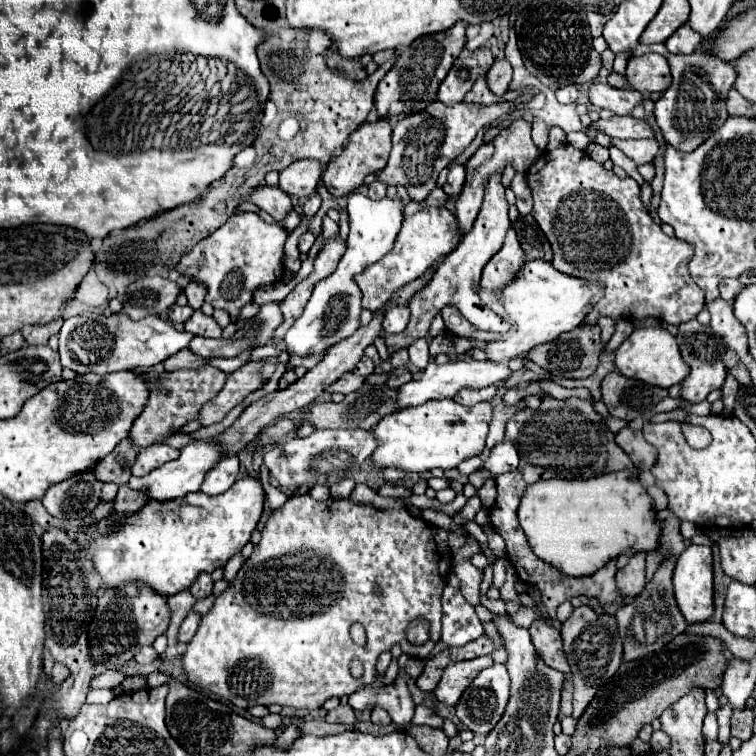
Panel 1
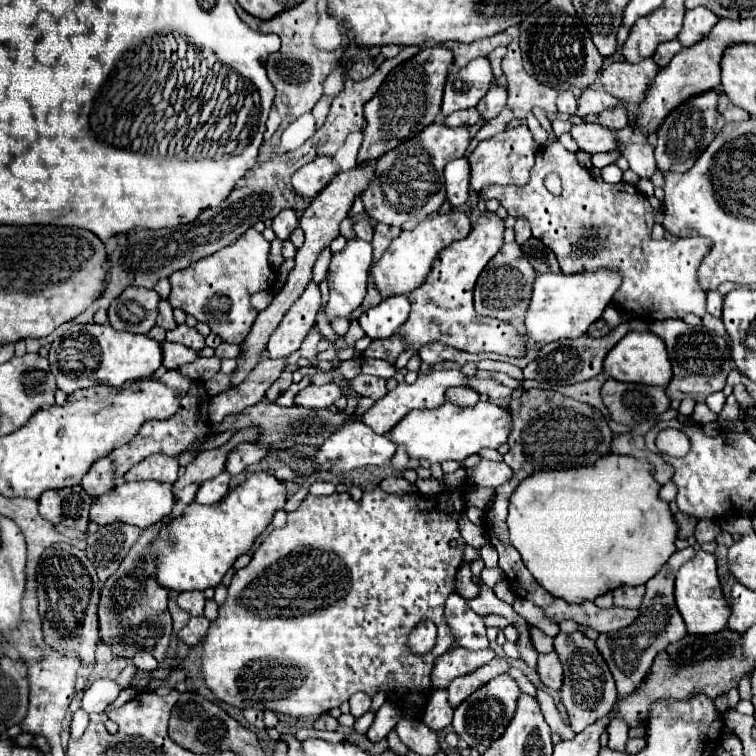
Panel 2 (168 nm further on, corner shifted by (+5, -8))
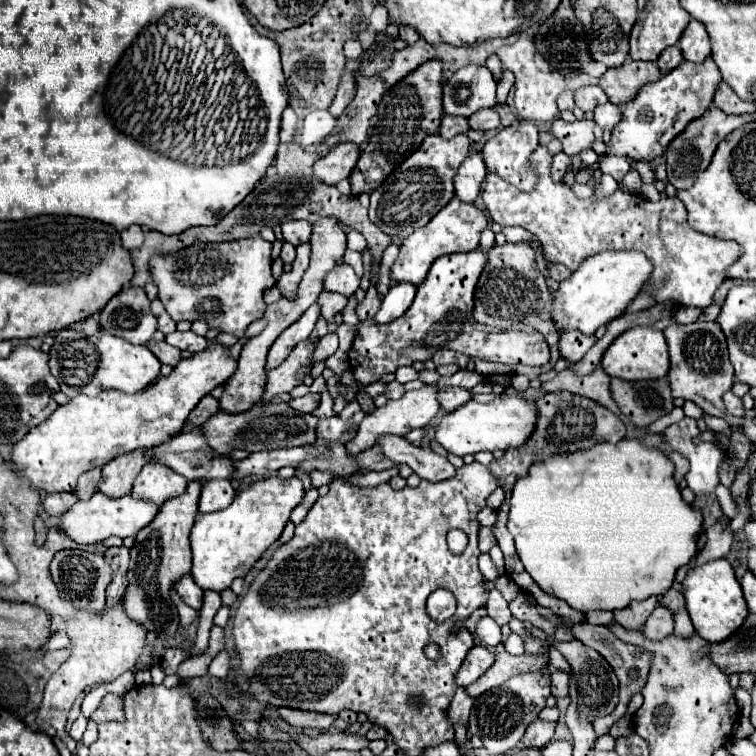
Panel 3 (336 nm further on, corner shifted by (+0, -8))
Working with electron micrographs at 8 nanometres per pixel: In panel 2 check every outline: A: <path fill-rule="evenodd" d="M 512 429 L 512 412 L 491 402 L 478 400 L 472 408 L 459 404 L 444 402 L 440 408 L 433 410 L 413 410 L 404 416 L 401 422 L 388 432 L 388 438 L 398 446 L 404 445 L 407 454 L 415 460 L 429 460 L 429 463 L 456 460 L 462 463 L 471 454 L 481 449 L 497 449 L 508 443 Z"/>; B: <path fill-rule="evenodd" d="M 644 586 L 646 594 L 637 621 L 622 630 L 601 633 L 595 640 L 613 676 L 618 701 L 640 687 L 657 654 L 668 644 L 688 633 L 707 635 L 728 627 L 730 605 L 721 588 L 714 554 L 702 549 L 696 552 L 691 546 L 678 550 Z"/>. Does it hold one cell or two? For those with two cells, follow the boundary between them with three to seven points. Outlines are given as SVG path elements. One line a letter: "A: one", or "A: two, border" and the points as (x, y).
A: one
B: two, border (696, 552), (678, 568), (673, 580), (674, 602), (688, 632)

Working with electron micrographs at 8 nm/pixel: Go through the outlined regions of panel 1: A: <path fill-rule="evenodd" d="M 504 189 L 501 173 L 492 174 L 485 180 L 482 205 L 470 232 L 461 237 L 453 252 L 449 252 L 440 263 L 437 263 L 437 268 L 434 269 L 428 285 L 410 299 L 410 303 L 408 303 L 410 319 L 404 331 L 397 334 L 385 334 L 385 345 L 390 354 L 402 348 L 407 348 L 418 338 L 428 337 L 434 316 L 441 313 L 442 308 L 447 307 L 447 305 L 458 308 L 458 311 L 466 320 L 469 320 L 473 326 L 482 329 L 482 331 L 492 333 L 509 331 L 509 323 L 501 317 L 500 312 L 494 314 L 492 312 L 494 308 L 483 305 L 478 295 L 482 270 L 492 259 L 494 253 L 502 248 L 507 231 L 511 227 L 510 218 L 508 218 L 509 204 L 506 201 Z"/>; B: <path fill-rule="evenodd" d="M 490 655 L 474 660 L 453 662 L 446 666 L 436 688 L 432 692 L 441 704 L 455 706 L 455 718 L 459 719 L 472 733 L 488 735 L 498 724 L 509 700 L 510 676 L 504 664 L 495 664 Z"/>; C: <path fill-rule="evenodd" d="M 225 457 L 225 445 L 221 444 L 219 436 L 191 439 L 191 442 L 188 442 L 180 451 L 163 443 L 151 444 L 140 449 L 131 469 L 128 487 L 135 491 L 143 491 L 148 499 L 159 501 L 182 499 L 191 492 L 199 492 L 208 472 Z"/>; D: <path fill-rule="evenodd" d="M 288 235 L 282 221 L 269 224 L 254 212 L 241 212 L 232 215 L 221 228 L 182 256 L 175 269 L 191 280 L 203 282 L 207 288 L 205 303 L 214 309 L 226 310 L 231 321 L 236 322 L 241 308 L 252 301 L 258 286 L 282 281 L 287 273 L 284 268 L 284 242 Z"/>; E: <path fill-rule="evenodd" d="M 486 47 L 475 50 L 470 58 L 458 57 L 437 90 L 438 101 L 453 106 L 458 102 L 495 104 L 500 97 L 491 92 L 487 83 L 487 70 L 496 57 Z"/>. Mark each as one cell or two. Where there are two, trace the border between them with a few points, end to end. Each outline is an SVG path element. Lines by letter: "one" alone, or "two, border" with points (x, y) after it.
A: one
B: two, border (492, 663), (484, 667), (469, 682), (455, 705)
C: two, border (180, 451), (174, 459), (163, 463), (144, 475), (131, 475)
D: one
E: two, border (486, 75), (481, 74), (473, 82), (472, 87), (463, 96), (464, 100)

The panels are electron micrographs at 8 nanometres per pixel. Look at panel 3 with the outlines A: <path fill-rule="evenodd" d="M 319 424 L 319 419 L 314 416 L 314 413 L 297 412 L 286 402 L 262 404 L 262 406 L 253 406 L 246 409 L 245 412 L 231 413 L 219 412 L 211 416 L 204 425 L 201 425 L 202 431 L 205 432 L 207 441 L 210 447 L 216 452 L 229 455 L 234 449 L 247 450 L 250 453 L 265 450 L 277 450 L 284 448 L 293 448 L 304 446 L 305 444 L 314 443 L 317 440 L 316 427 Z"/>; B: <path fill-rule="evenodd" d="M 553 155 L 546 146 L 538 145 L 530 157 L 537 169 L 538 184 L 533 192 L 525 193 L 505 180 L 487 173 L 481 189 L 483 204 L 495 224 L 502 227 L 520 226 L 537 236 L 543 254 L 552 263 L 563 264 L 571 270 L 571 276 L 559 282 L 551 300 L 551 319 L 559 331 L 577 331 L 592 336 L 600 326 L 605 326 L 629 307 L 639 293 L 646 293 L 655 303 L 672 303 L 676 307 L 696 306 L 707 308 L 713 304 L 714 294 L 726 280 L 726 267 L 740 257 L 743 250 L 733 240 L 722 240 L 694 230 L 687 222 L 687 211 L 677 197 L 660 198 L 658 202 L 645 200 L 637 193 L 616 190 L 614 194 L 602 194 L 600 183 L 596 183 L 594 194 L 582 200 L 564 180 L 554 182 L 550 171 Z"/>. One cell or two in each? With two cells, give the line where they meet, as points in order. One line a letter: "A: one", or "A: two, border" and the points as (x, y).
A: one
B: two, border (571, 271), (587, 256), (602, 250), (638, 250), (652, 267), (639, 292)

